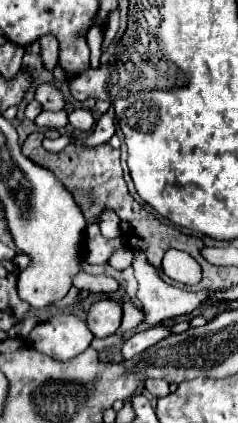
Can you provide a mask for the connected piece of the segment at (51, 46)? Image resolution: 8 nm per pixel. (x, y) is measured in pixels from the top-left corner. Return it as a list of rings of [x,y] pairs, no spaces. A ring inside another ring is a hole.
[[[42,37],[40,39],[40,57],[44,67],[50,71],[58,63],[58,41],[54,37]]]

